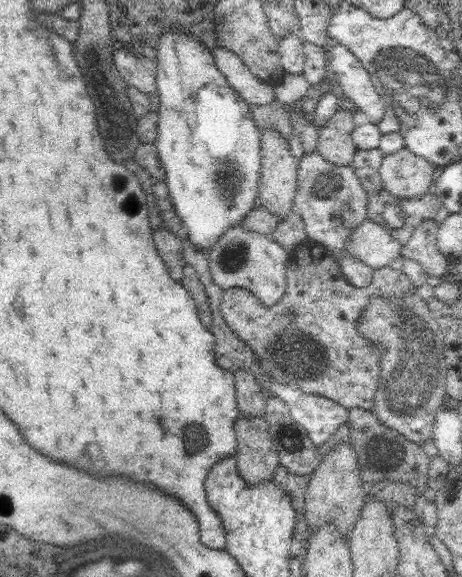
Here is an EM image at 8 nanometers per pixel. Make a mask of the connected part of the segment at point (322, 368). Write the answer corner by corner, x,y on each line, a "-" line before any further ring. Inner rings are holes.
308,240
300,244
296,250
292,250
290,260
286,262
286,290
278,304
266,308
254,298
252,292
242,288
232,288
232,290
222,290
220,314
224,322
232,328
236,338
252,350
254,360
274,382
294,384
304,394
324,396
328,400
338,402
346,410
360,408
364,412
370,412
374,406
374,392
380,386
380,356
384,346
366,342
356,332
356,324
370,300
374,298
400,300
412,292
416,292
416,288
410,284
406,274
402,270
392,270
390,266
376,270
372,274
370,286
354,288
342,276
338,260
320,244

